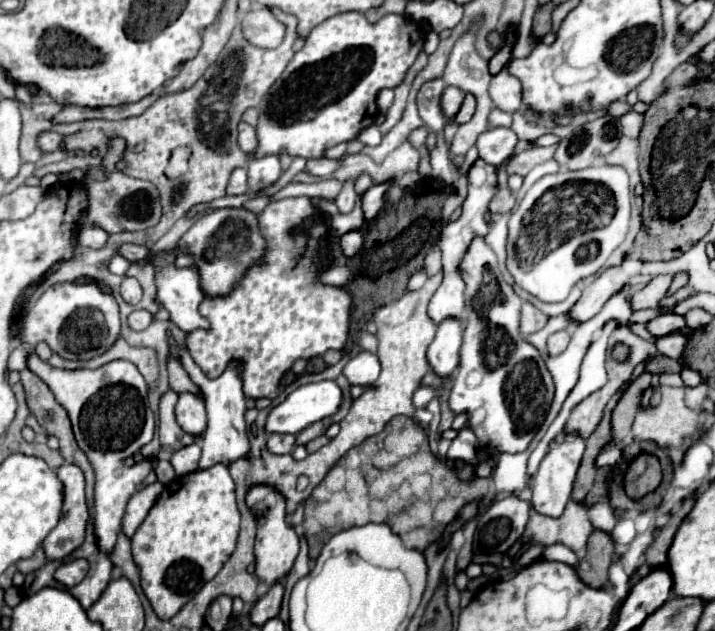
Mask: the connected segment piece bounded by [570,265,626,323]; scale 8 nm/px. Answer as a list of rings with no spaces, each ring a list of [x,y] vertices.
[[[620,265],[604,269],[604,271],[598,275],[598,279],[584,289],[582,297],[578,299],[578,303],[570,309],[572,319],[578,321],[578,323],[592,319],[592,317],[604,307],[604,303],[606,303],[612,295],[616,295],[618,291],[622,291],[624,285],[626,285],[626,279],[622,277]]]

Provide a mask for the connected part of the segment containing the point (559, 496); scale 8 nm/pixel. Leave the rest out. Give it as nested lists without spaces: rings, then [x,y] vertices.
[[[562,433],[556,441],[552,441],[550,445],[550,453],[542,459],[538,473],[532,477],[530,487],[532,487],[532,507],[540,513],[540,515],[550,515],[550,517],[560,517],[564,513],[564,507],[570,499],[572,493],[572,483],[576,477],[576,471],[580,467],[582,461],[582,453],[584,453],[584,441],[574,435],[574,433]]]

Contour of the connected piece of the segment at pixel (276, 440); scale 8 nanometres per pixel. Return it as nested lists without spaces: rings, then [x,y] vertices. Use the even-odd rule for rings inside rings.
[[[272,433],[268,437],[268,449],[272,453],[292,453],[296,447],[296,435],[276,435]]]

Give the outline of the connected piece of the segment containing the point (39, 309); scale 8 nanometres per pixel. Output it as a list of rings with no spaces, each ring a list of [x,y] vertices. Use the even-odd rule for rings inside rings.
[[[58,283],[50,287],[28,311],[24,319],[22,343],[8,359],[8,371],[26,369],[26,357],[36,351],[40,341],[48,343],[52,353],[70,361],[88,361],[106,353],[120,337],[120,311],[110,293],[104,293],[98,283]]]

